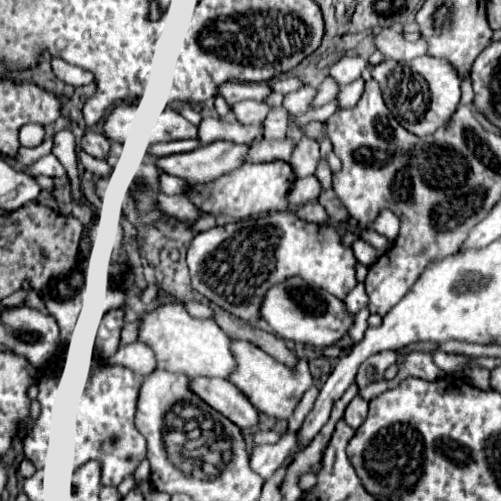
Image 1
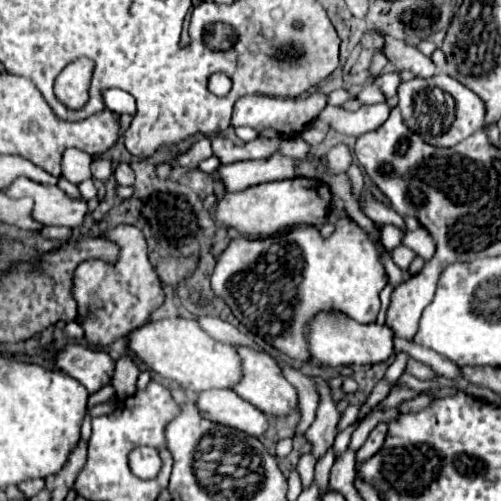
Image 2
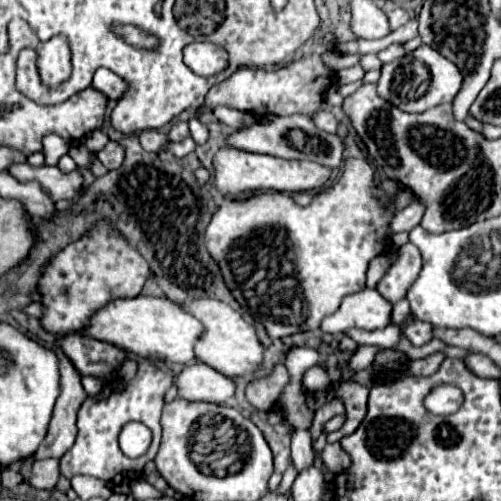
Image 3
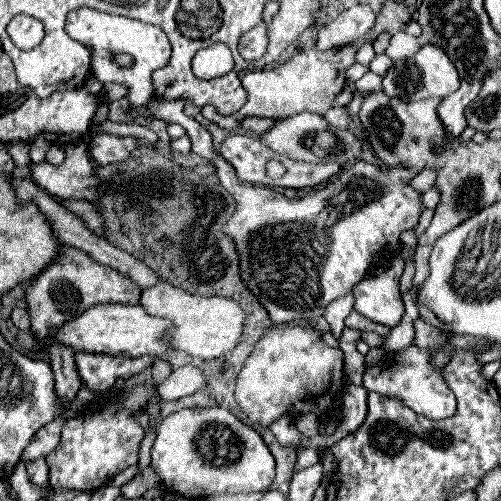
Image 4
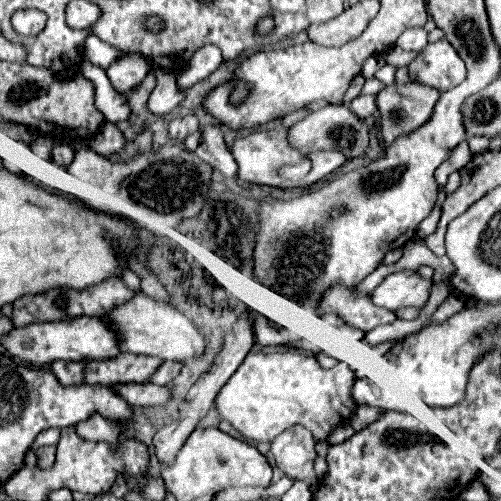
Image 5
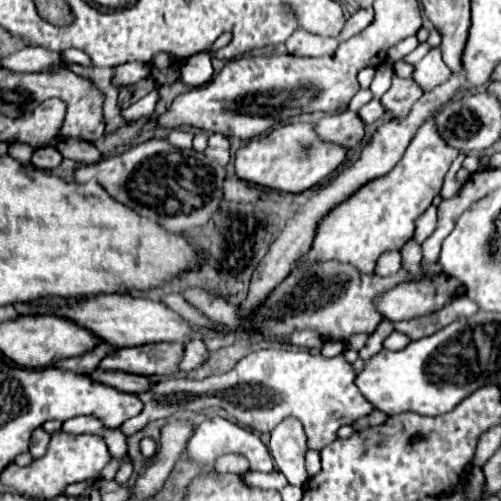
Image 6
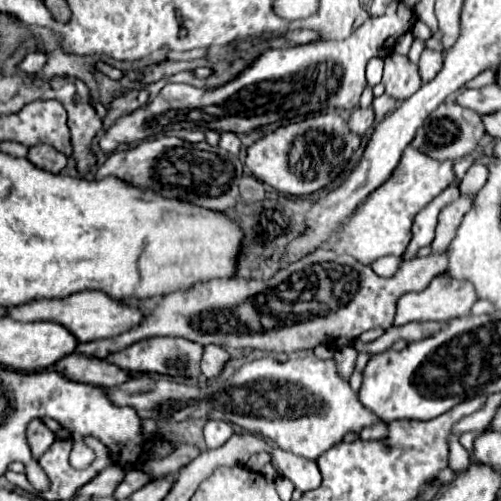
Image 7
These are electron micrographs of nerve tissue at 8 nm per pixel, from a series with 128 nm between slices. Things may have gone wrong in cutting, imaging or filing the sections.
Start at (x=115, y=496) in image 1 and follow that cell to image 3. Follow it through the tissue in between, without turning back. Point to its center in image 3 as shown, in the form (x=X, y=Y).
(x=117, y=500)

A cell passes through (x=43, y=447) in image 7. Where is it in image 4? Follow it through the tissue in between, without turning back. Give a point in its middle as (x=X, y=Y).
(x=38, y=472)

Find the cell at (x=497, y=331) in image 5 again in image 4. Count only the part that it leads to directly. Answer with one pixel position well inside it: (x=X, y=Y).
(x=413, y=377)

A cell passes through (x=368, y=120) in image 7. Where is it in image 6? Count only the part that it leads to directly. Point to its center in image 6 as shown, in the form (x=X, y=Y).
(x=347, y=130)

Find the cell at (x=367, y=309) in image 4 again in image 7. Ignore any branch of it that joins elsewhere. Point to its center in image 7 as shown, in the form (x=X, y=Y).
(x=446, y=298)

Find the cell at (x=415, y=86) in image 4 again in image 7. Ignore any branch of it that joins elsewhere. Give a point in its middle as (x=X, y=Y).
(x=431, y=63)

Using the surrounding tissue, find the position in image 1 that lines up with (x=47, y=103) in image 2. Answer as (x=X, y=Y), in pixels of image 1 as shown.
(x=5, y=78)

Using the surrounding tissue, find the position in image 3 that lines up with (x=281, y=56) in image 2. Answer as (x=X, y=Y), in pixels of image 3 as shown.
(x=262, y=29)

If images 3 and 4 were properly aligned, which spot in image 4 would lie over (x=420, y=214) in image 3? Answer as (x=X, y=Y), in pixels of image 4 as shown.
(x=416, y=214)

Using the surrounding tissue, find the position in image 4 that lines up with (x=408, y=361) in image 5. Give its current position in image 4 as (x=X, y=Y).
(x=400, y=373)

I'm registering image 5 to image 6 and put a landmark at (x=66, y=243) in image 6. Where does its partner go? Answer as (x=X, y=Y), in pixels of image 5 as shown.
(x=68, y=250)

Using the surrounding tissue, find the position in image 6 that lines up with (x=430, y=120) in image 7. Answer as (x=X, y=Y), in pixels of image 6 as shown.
(x=433, y=122)

